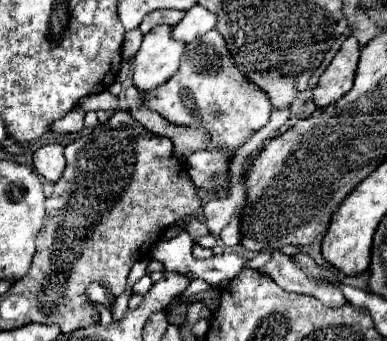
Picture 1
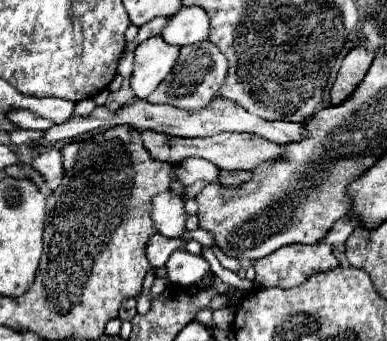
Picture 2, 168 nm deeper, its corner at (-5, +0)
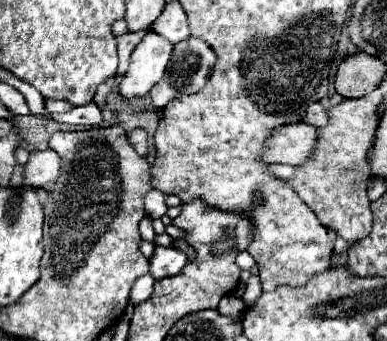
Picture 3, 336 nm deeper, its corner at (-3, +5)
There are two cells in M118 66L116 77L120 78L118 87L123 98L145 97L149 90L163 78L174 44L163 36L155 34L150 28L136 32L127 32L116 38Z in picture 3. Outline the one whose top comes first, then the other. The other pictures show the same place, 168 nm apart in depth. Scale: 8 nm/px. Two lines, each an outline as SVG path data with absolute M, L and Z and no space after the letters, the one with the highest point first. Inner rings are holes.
M150 28L136 32L127 32L125 35L121 35L116 38L118 51L117 78L121 78L125 75L129 66L132 51L134 51L137 44L143 40L143 37L148 33L148 31L150 31Z
M148 31L132 51L125 75L118 81L123 98L145 97L149 90L163 78L174 44L163 36Z

